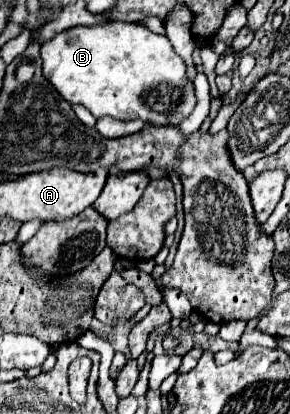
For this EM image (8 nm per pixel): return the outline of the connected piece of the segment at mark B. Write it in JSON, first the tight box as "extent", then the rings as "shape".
{"extent":[40,23,196,125],"shape":[[[102,23],[102,25],[88,25],[88,27],[70,27],[58,35],[54,35],[50,41],[44,41],[40,47],[40,57],[42,57],[42,73],[44,77],[54,85],[54,89],[68,101],[74,105],[84,105],[96,119],[100,117],[114,117],[114,119],[122,119],[122,121],[132,121],[132,119],[144,119],[152,125],[180,125],[180,121],[184,117],[188,117],[196,105],[196,95],[194,95],[194,85],[186,79],[186,65],[182,61],[182,57],[176,55],[176,51],[172,49],[168,37],[164,35],[156,35],[152,33],[148,27],[144,25],[128,25],[128,23]]]}

